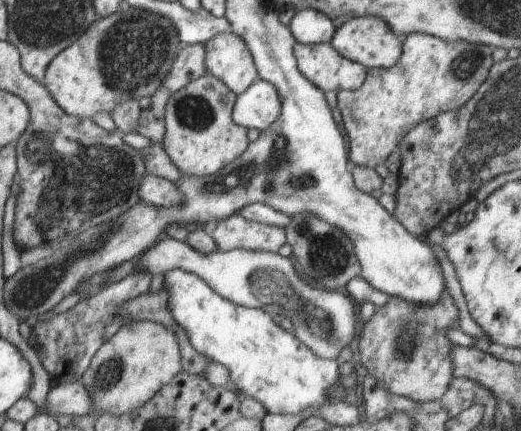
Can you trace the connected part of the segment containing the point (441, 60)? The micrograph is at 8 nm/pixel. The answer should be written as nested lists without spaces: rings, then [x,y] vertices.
[[[418,32],[403,38],[403,54],[392,67],[370,68],[357,90],[337,92],[336,106],[343,130],[349,136],[352,166],[374,168],[383,164],[414,126],[442,112],[464,107],[494,65],[491,46],[470,45],[460,40],[447,42]]]

